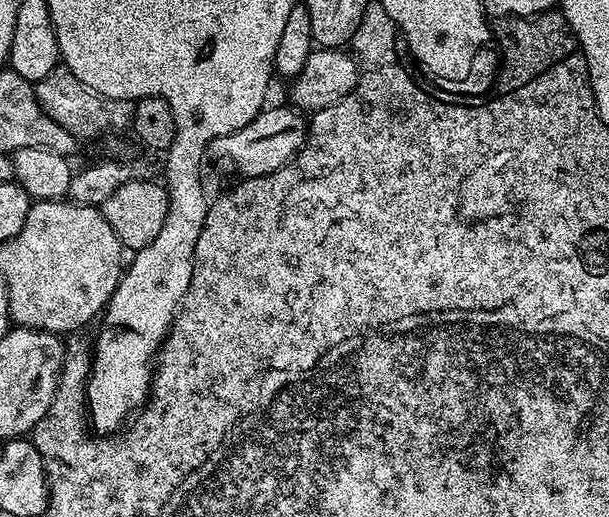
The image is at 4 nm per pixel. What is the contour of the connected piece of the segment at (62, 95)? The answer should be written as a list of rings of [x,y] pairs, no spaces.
[[[57,67],[49,71],[45,79],[34,82],[34,87],[43,112],[49,115],[49,119],[61,123],[61,127],[65,127],[80,138],[131,129],[135,102],[103,97],[97,91],[93,91],[93,87],[85,87],[85,83],[81,83],[81,79],[77,79],[77,75],[73,75],[73,71],[69,71],[66,67]]]

